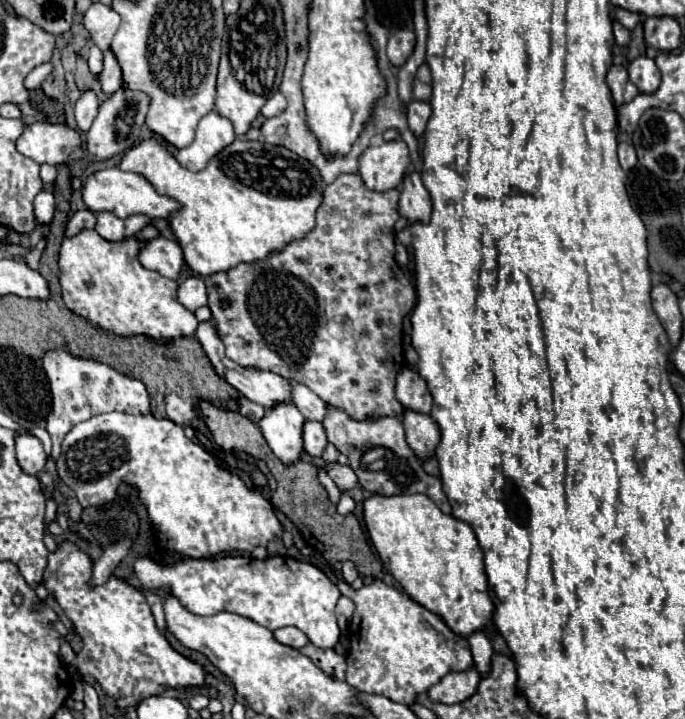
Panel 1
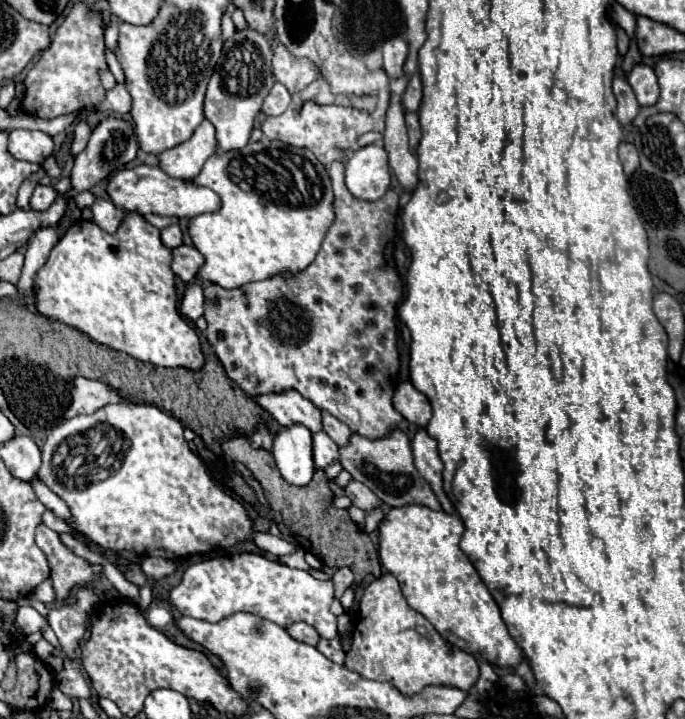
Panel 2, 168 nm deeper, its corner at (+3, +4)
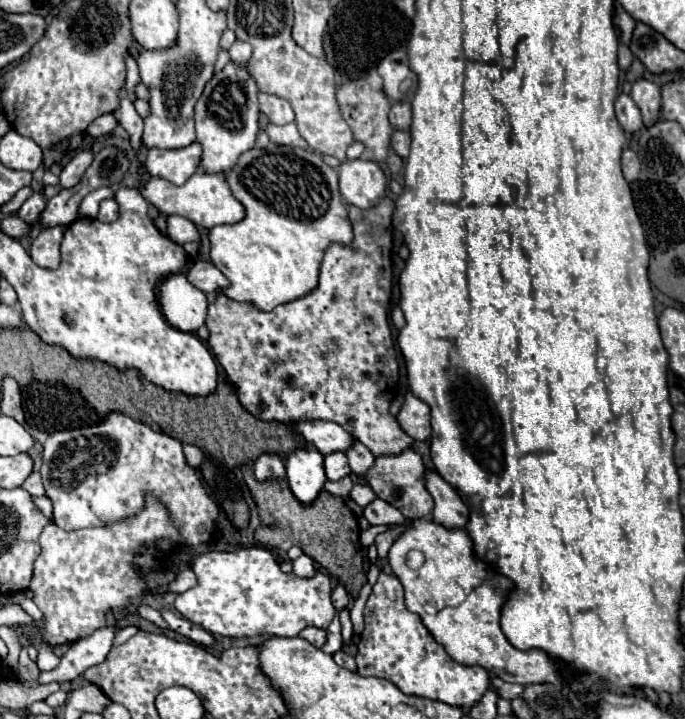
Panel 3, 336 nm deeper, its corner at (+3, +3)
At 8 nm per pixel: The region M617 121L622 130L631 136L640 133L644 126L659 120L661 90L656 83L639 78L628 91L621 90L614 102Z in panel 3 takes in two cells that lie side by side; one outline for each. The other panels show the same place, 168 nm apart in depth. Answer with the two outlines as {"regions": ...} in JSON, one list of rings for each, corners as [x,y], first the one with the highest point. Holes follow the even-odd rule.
{"regions":[[[[639,78],[630,86],[628,94],[640,109],[644,126],[653,125],[660,119],[661,90],[656,83]]],[[[621,90],[614,105],[616,118],[622,130],[628,136],[631,136],[634,131],[636,131],[635,135],[640,133],[640,130],[644,127],[641,112],[632,97],[630,97],[630,94],[628,94],[628,91]]]]}

